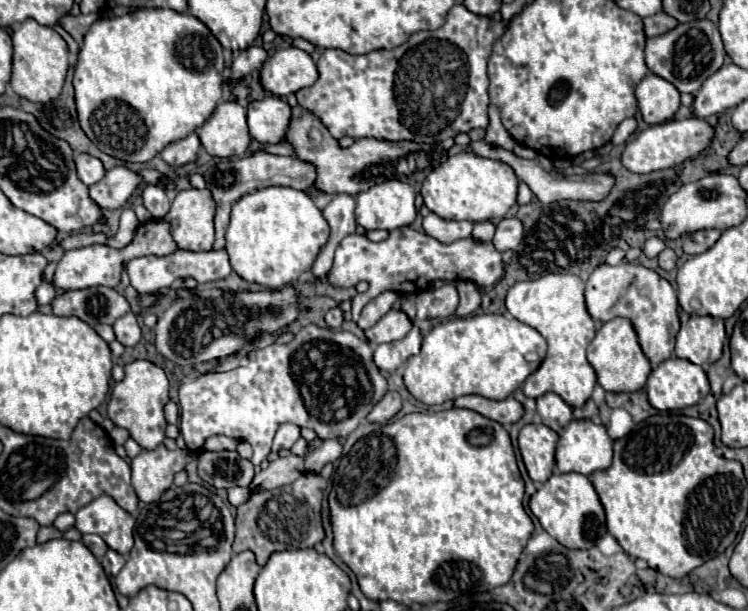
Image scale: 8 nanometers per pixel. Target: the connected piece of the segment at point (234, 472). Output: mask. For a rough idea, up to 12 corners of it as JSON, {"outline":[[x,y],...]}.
{"outline":[[202,451],[198,477],[248,487],[254,465],[236,451]]}

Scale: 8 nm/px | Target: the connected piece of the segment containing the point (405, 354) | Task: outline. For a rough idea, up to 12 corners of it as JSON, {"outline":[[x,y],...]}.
{"outline":[[418,327],[404,339],[378,345],[374,363],[392,373],[420,353]]}

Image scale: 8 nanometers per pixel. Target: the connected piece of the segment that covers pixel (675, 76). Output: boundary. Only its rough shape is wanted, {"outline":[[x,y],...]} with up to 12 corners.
{"outline":[[710,19],[648,37],[654,75],[694,95],[724,65]]}

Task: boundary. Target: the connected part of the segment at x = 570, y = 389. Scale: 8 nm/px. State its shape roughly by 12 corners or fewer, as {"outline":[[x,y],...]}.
{"outline":[[558,273],[516,283],[508,313],[548,343],[526,397],[582,407],[594,321],[584,281]]}

